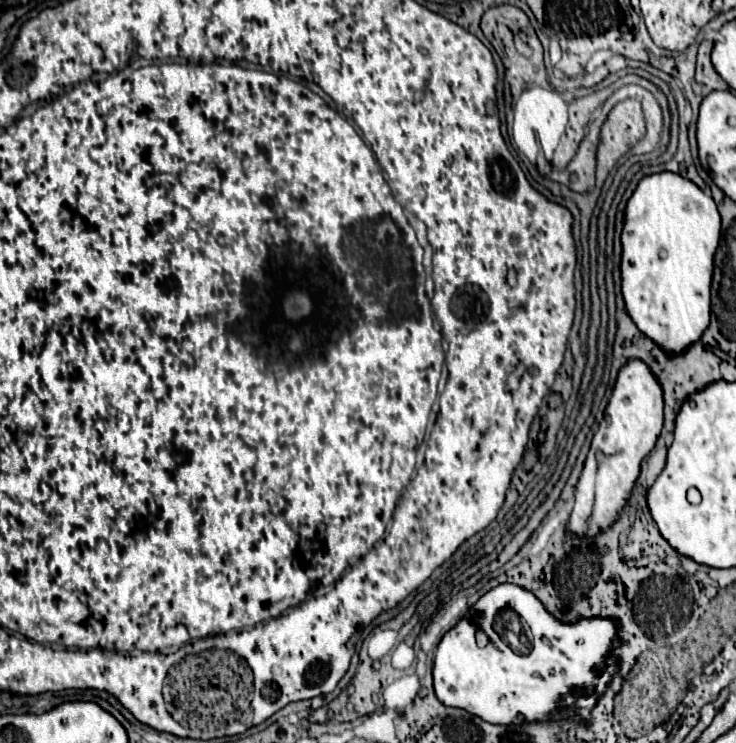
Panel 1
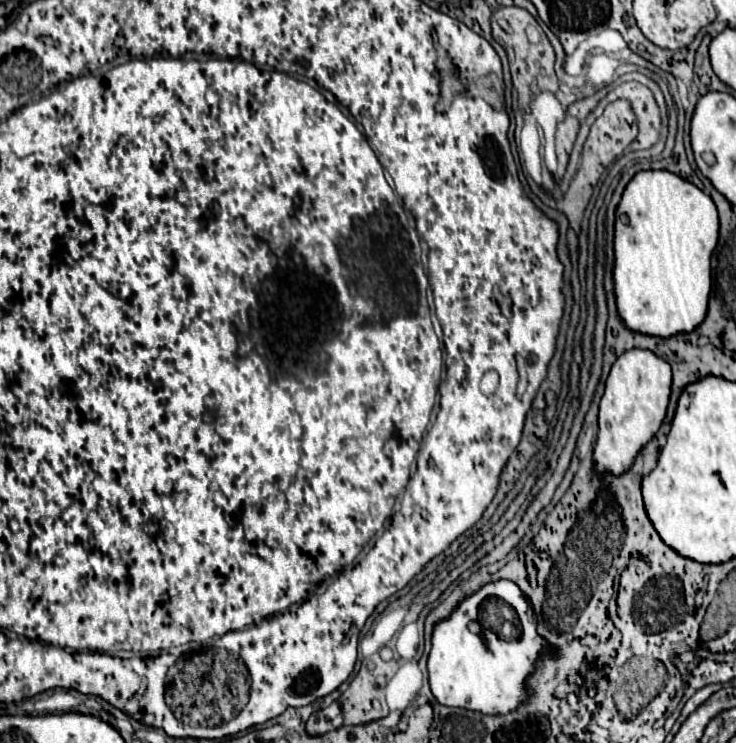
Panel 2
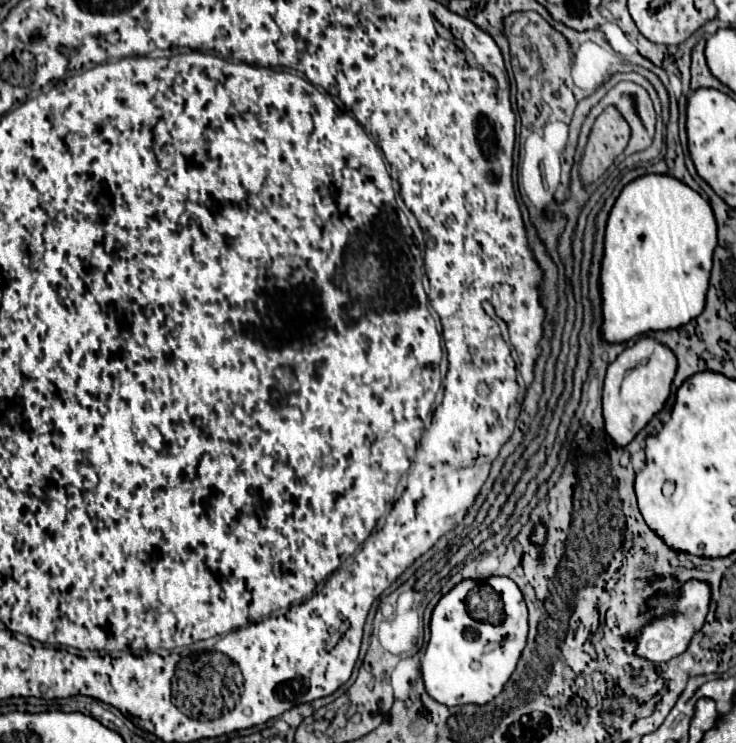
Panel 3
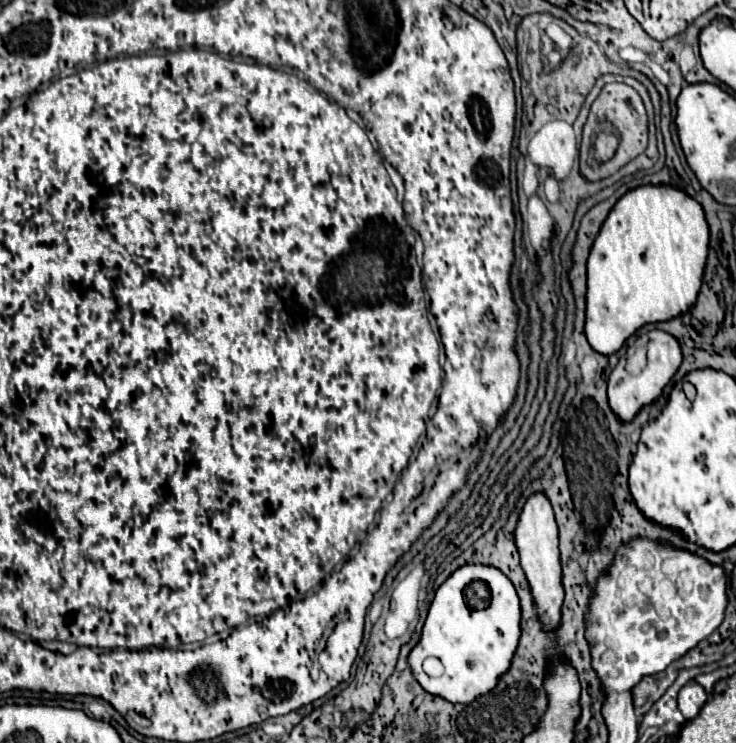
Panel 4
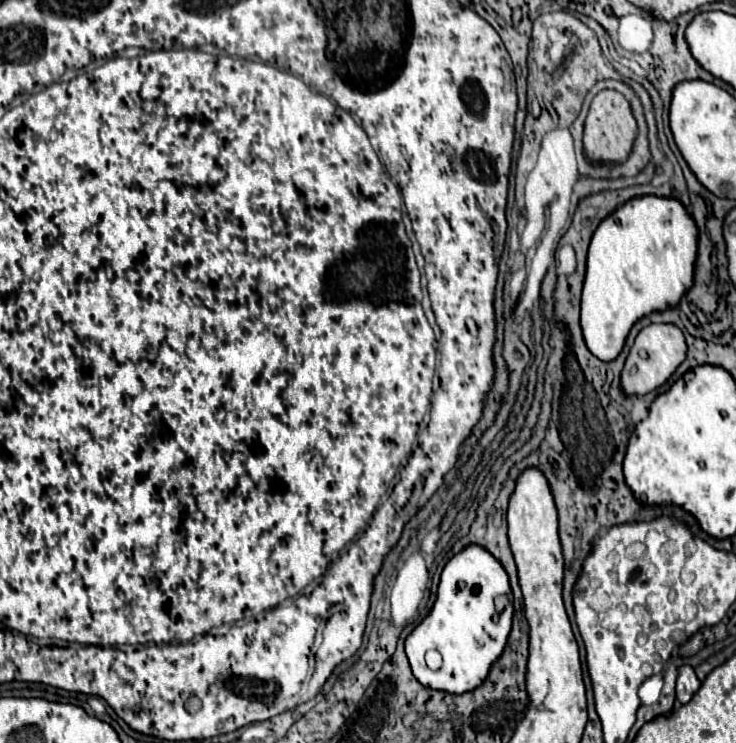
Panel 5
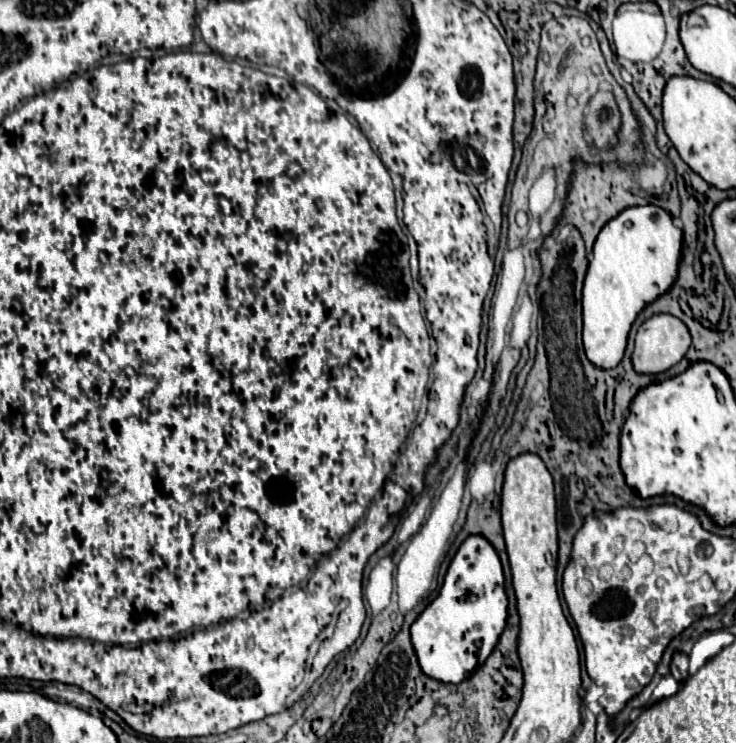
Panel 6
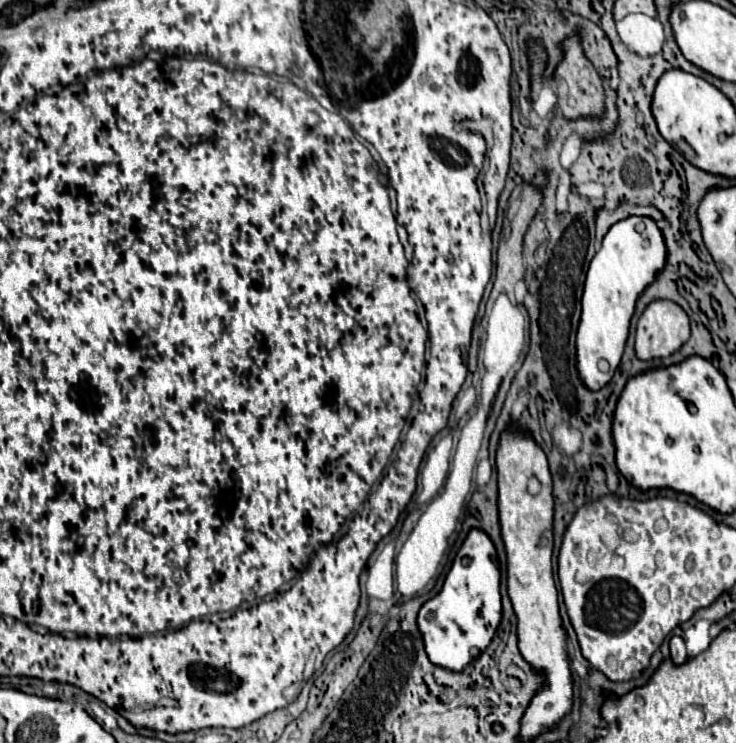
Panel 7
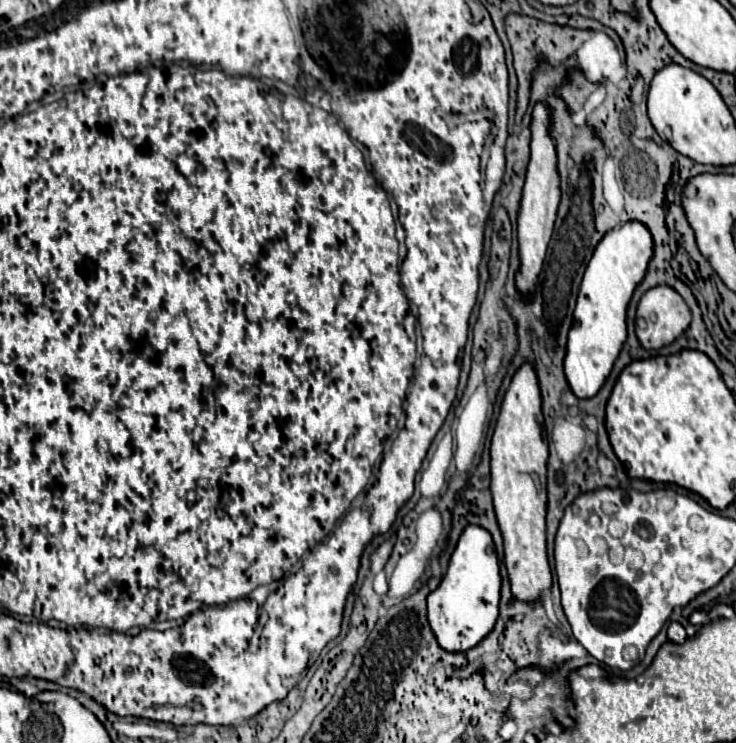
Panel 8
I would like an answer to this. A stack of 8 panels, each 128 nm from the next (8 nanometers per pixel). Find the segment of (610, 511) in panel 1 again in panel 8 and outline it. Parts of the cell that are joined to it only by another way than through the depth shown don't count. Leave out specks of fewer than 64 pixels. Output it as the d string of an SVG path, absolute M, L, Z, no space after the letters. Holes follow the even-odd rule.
M656 286L650 288L640 304L638 304L638 312L636 312L636 336L638 342L646 348L646 350L660 350L668 344L672 344L680 334L686 332L686 328L690 326L690 310L686 306L686 302L682 300L682 296L672 290L670 286Z

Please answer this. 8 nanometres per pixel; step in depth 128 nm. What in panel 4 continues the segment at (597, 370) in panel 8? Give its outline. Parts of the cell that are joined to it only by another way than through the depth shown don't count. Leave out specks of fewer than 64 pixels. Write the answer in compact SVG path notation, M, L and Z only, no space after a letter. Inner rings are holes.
M668 184L628 190L610 210L588 258L586 336L590 346L610 356L638 328L686 314L702 286L708 244L710 228L702 204L692 196Z

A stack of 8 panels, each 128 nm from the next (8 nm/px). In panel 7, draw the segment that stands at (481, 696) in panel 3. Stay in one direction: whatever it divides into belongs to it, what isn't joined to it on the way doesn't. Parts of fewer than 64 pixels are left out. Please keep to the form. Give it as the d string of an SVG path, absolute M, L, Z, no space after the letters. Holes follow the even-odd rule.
M470 530L470 534L466 536L446 580L444 586L440 590L438 596L434 596L432 600L428 600L420 612L418 612L418 628L422 632L422 640L424 640L424 648L426 654L430 658L430 662L434 666L452 670L452 672L462 672L468 664L470 664L470 648L476 646L478 650L486 650L488 644L492 642L496 628L502 620L502 602L500 602L500 568L498 568L498 556L494 550L492 540L488 538L486 532L482 530ZM468 556L472 562L470 566L462 566L460 558Z

